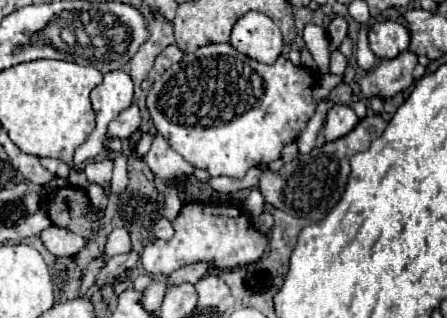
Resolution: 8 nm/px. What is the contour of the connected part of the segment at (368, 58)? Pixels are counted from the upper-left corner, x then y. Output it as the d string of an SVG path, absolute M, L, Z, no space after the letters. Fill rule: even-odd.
M362 26L358 30L358 40L356 40L356 62L360 68L370 70L376 64L374 52L368 48L368 26Z

